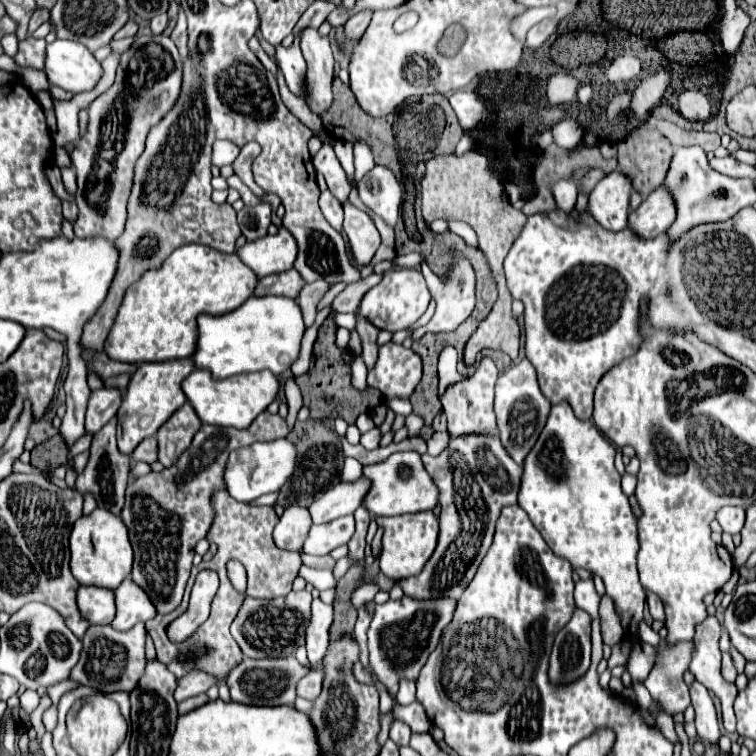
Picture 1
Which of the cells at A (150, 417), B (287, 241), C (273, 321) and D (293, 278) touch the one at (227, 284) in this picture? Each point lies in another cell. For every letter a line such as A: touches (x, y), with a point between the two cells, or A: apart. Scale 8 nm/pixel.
A: touches (164, 360)
B: touches (246, 264)
C: touches (213, 315)
D: touches (255, 286)

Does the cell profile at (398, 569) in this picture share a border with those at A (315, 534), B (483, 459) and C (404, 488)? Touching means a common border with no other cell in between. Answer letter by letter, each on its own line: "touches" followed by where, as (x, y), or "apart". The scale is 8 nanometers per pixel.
A: apart
B: touches (428, 558)
C: touches (402, 514)

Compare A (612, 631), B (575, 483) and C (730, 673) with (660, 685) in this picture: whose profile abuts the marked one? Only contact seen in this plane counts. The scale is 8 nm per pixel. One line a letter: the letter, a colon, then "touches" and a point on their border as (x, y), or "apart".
A: apart
B: touches (652, 666)
C: apart

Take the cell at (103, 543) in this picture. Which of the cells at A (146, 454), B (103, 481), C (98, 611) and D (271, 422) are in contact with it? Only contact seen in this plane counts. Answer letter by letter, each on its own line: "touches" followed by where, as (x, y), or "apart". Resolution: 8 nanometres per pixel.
A: apart
B: touches (109, 510)
C: touches (98, 586)
D: touches (129, 542)

